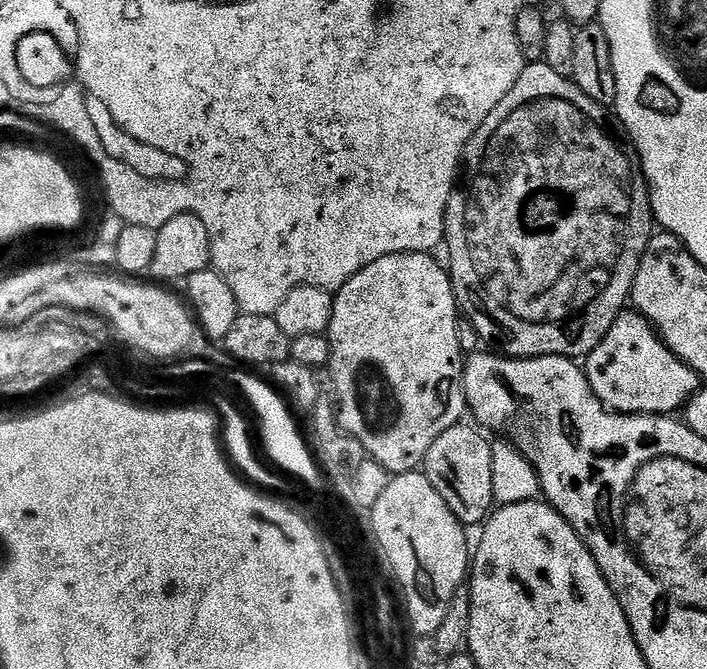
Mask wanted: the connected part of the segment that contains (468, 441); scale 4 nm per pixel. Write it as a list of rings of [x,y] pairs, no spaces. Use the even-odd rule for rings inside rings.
[[[457,426],[446,430],[430,446],[422,465],[425,478],[438,490],[446,506],[458,518],[458,522],[465,526],[483,525],[494,508],[492,498],[492,449],[491,443],[487,444],[481,433],[475,427],[464,428]]]

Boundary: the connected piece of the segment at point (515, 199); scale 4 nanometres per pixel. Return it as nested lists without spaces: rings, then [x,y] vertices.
[[[528,62],[525,63],[518,82],[514,82],[514,90],[510,90],[510,94],[506,94],[506,98],[502,98],[502,102],[494,106],[490,118],[482,122],[480,129],[473,134],[464,148],[462,187],[450,198],[444,215],[444,244],[446,249],[448,248],[446,268],[452,278],[452,291],[456,294],[459,311],[468,315],[468,320],[476,327],[478,335],[485,336],[488,340],[497,340],[509,357],[587,358],[600,345],[602,338],[606,338],[610,326],[614,326],[614,322],[629,303],[640,259],[644,257],[654,235],[654,217],[652,203],[648,200],[648,184],[644,181],[644,173],[640,171],[640,165],[626,147],[625,141],[620,141],[608,129],[608,116],[604,113],[604,108],[605,105],[601,101],[586,95],[580,89],[579,83],[558,74],[558,70],[554,70],[550,65]]]

